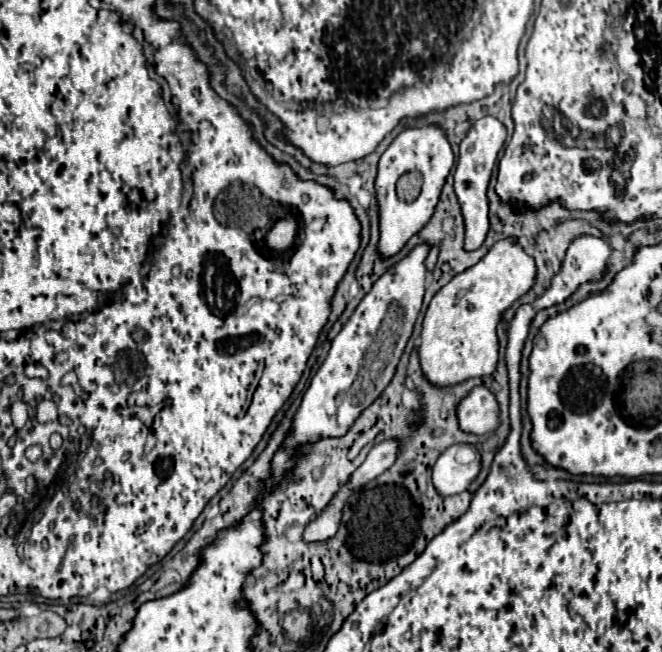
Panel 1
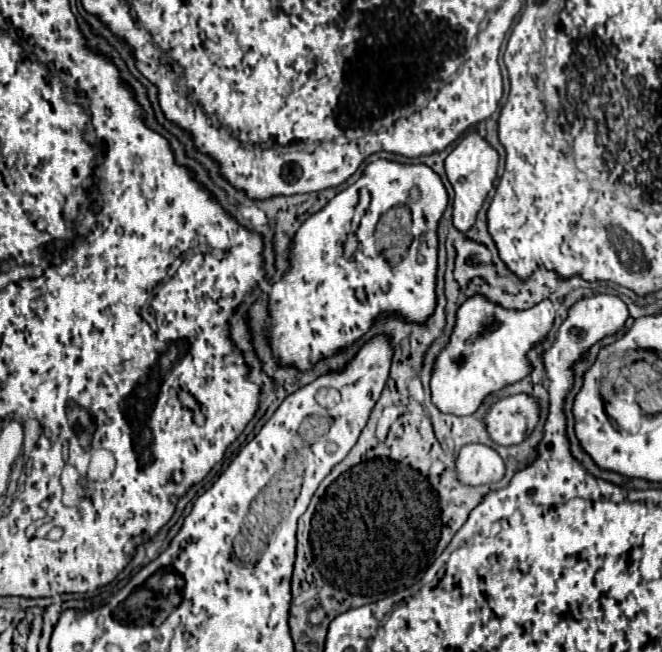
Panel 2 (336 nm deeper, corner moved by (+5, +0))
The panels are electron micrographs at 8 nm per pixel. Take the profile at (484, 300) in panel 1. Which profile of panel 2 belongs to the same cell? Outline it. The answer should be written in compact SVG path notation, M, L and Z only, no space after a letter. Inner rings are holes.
M485 296L469 298L457 310L457 324L449 344L437 356L431 376L433 404L447 414L467 416L473 414L483 400L531 374L533 366L527 360L529 350L541 344L551 332L555 320L555 306L549 300L529 310L505 310Z

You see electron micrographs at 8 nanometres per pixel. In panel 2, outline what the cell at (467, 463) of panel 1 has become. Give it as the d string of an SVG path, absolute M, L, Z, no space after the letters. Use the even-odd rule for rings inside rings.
M467 444L461 448L457 458L459 480L471 486L499 482L505 476L503 458L489 446Z

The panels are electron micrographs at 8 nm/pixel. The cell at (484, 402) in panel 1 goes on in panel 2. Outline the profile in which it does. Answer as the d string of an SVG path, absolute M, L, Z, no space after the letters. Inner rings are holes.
M531 394L501 398L485 416L487 432L501 446L515 446L531 434L539 422L539 402Z

